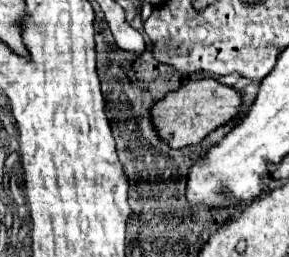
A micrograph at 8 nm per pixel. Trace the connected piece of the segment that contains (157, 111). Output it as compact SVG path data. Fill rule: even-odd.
M195 79L183 85L181 89L171 91L159 101L155 101L151 107L151 123L157 135L171 149L183 149L187 145L199 143L213 129L231 121L239 113L239 107L241 107L241 97L237 89L221 85L215 79Z

